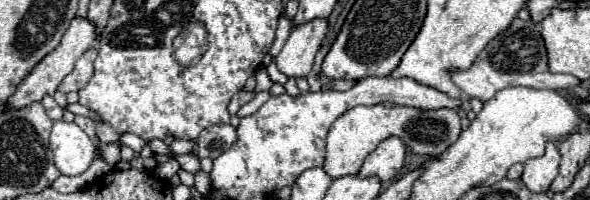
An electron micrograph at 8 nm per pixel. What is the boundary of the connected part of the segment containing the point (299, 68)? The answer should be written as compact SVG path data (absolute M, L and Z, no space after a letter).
M312 20L310 24L302 24L302 28L294 28L282 52L276 56L278 70L288 78L308 76L326 30L326 20Z

